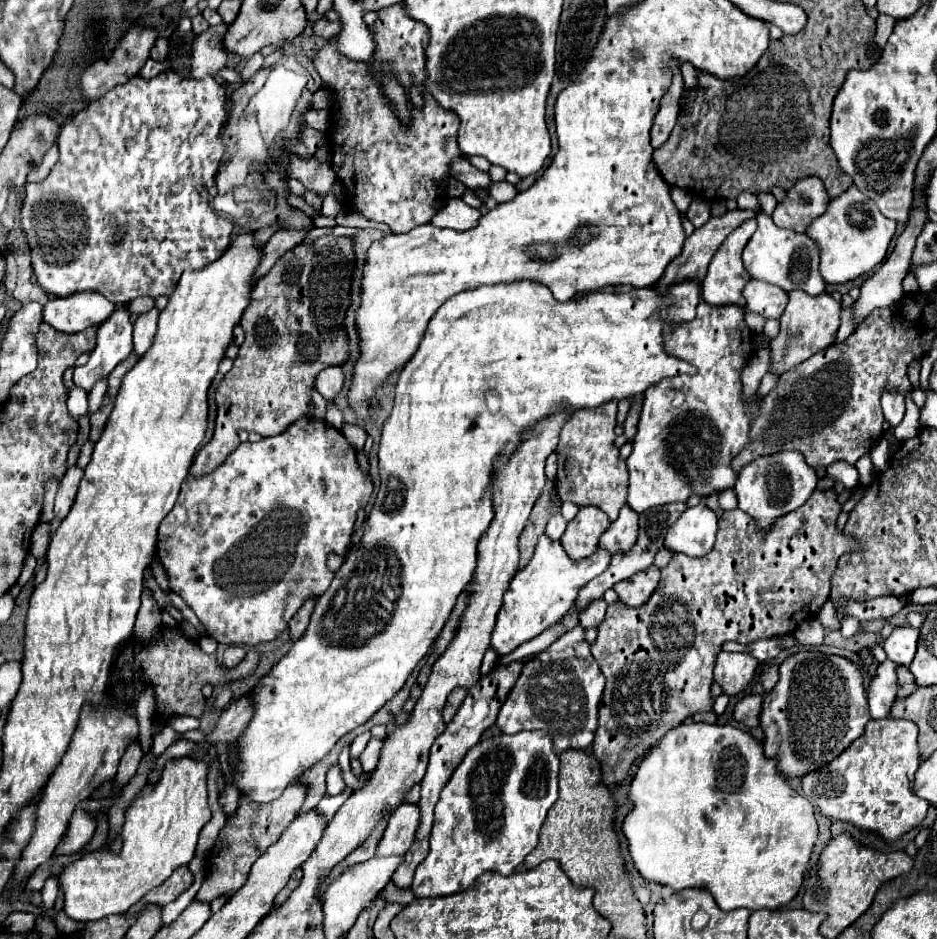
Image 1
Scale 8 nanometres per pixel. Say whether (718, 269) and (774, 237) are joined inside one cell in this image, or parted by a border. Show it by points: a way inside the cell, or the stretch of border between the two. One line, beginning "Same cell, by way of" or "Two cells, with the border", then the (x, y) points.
Two cells, with the border (750, 279), (750, 274), (747, 272), (742, 261), (742, 251), (757, 229), (758, 222), (756, 217)

